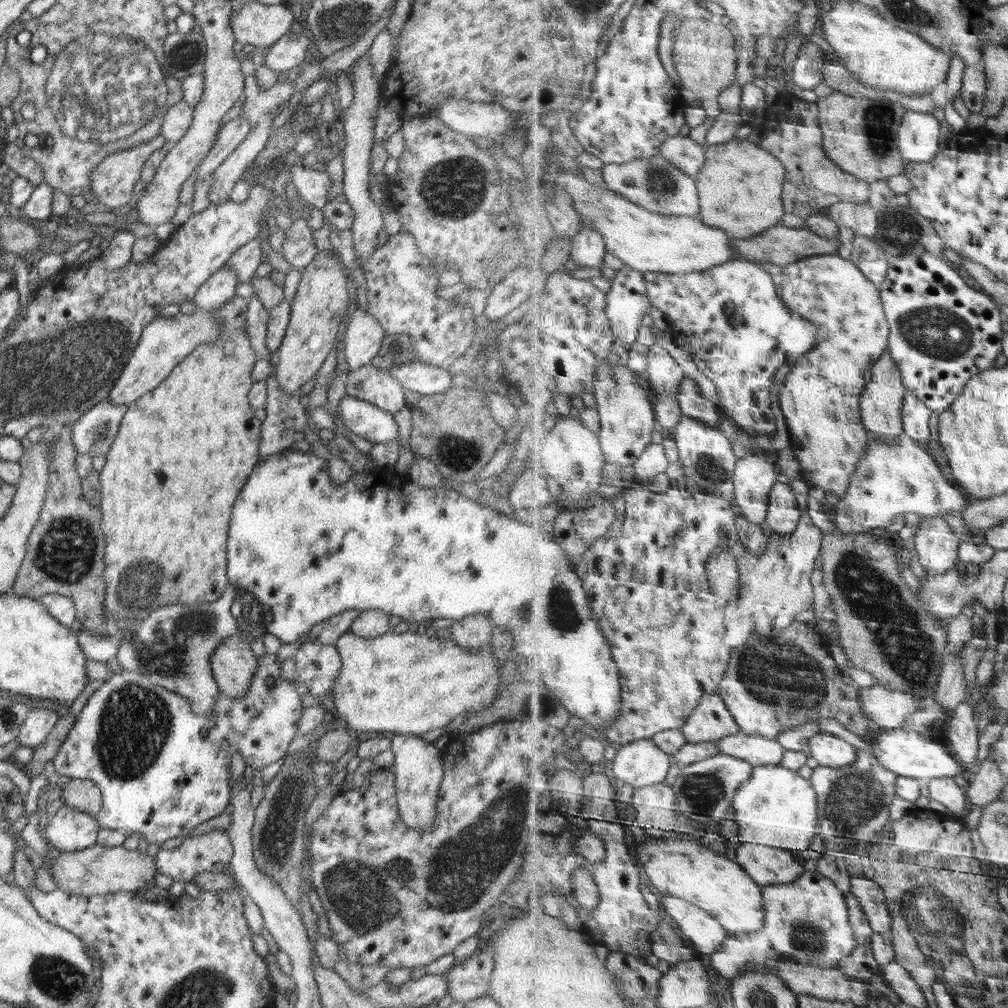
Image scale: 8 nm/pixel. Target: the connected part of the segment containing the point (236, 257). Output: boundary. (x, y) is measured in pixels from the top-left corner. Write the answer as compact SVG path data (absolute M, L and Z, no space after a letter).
M260 238L249 240L230 255L227 264L236 272L239 283L248 283L265 258L260 243Z

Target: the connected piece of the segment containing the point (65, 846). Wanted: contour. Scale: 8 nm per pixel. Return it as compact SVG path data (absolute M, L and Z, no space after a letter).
M63 804L48 820L44 836L53 852L72 852L95 845L98 832L95 817Z

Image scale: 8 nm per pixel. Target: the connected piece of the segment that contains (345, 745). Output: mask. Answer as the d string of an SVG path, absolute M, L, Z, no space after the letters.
M328 728L315 744L317 760L335 764L344 756L352 744L354 733L346 729Z

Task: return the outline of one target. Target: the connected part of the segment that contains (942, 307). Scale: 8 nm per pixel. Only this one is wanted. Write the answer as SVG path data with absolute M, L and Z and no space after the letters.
M932 252L921 256L890 256L889 266L890 276L881 284L884 306L892 326L889 352L900 366L908 389L941 414L952 408L974 376L996 368L1000 354L1004 354L1002 307L991 294L972 288L960 272L952 268L949 256Z

